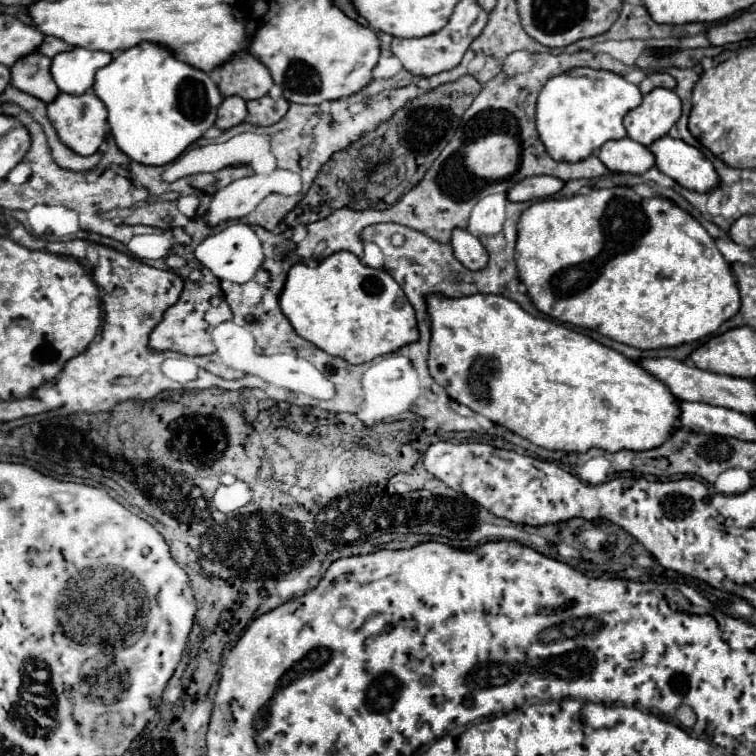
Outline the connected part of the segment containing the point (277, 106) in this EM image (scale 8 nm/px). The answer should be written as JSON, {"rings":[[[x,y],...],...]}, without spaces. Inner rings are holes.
{"rings":[[[265,95],[261,99],[247,101],[247,111],[249,111],[249,115],[245,121],[253,123],[253,125],[267,127],[267,125],[273,125],[285,117],[285,113],[289,111],[289,101],[283,97],[273,99],[273,97]]]}

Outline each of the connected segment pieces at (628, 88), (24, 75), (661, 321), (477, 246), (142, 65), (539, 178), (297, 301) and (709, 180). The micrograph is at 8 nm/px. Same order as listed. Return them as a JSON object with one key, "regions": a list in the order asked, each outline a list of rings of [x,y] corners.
{"regions":[[[[575,67],[567,73],[551,77],[537,99],[537,131],[555,161],[577,163],[593,155],[603,143],[627,137],[623,115],[641,103],[639,87],[625,77],[591,67]]],[[[31,53],[11,67],[11,85],[45,103],[55,101],[61,93],[51,75],[51,59],[43,53]]],[[[623,185],[593,189],[589,195],[575,195],[571,199],[545,199],[545,201],[533,203],[529,209],[523,211],[517,225],[515,263],[517,263],[521,283],[525,285],[531,301],[541,313],[553,319],[559,319],[561,323],[595,329],[601,335],[607,335],[619,343],[625,343],[637,349],[663,349],[663,347],[677,347],[683,343],[701,341],[717,333],[717,329],[725,321],[735,317],[741,309],[741,297],[739,297],[735,275],[727,265],[727,261],[723,261],[723,255],[719,253],[715,241],[709,237],[703,225],[697,219],[693,219],[689,213],[685,213],[681,207],[669,203],[667,199],[641,199],[631,187],[623,187]]],[[[455,229],[451,235],[451,247],[455,257],[469,269],[469,271],[479,271],[487,265],[489,255],[481,241],[477,237],[471,237],[469,231],[465,229]]],[[[139,43],[95,75],[93,93],[107,107],[107,121],[117,147],[141,165],[167,165],[175,161],[189,145],[205,135],[217,121],[217,107],[223,101],[211,77],[175,59],[165,47]]],[[[535,175],[527,177],[521,183],[513,185],[507,191],[507,199],[511,201],[535,201],[535,199],[545,199],[555,195],[565,187],[565,181],[551,177],[551,175]]],[[[349,251],[333,253],[315,267],[291,267],[279,303],[297,335],[349,363],[367,363],[419,341],[415,309],[401,285],[387,271],[363,265]]],[[[665,135],[649,149],[655,153],[657,169],[675,179],[681,187],[709,193],[719,185],[719,173],[697,147]]]]}

